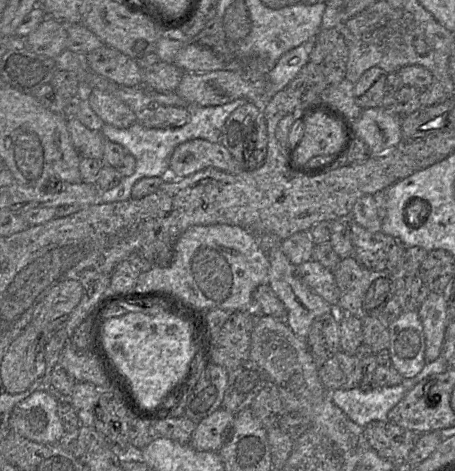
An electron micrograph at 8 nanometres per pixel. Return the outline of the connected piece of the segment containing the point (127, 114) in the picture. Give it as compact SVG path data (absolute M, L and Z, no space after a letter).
M93 88L87 100L104 124L127 128L138 121L138 115L115 95Z

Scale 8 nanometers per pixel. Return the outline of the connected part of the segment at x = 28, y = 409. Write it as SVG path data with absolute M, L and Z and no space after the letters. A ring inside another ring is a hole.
M37 390L16 404L9 418L10 431L43 444L65 439L65 428L58 415L58 400L46 390Z

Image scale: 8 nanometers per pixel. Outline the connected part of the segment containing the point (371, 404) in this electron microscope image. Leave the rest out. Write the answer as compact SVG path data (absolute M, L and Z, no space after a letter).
M401 383L394 386L375 387L373 390L340 389L329 391L332 402L354 423L364 428L372 421L388 421L389 411L406 395L408 389Z

